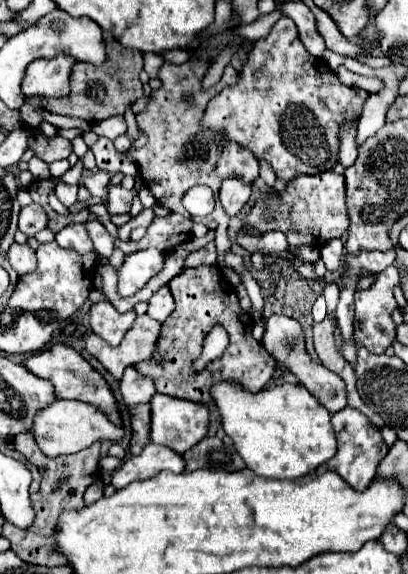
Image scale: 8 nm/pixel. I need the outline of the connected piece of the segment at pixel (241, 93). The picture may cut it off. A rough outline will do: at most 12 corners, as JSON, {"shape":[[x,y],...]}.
{"shape":[[288,17],[250,49],[204,127],[288,183],[336,165],[366,91]]}

